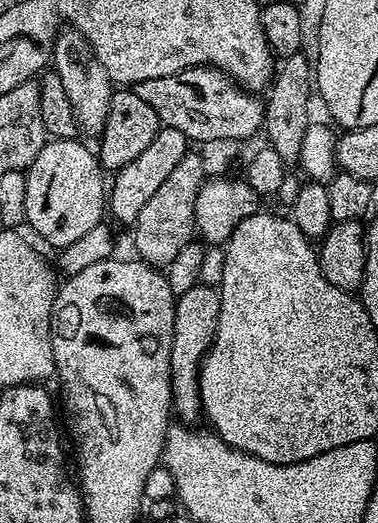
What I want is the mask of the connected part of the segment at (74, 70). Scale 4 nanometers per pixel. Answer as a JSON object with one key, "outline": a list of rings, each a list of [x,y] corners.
{"outline":[[[60,29],[59,35],[55,37],[50,65],[53,67],[53,72],[61,76],[61,88],[65,88],[65,96],[69,96],[69,104],[73,104],[73,116],[77,120],[80,131],[84,135],[102,134],[105,128],[105,116],[109,116],[113,83],[105,72],[101,60],[97,60],[89,40],[85,40],[85,36],[81,36],[81,32],[77,29]]]}

